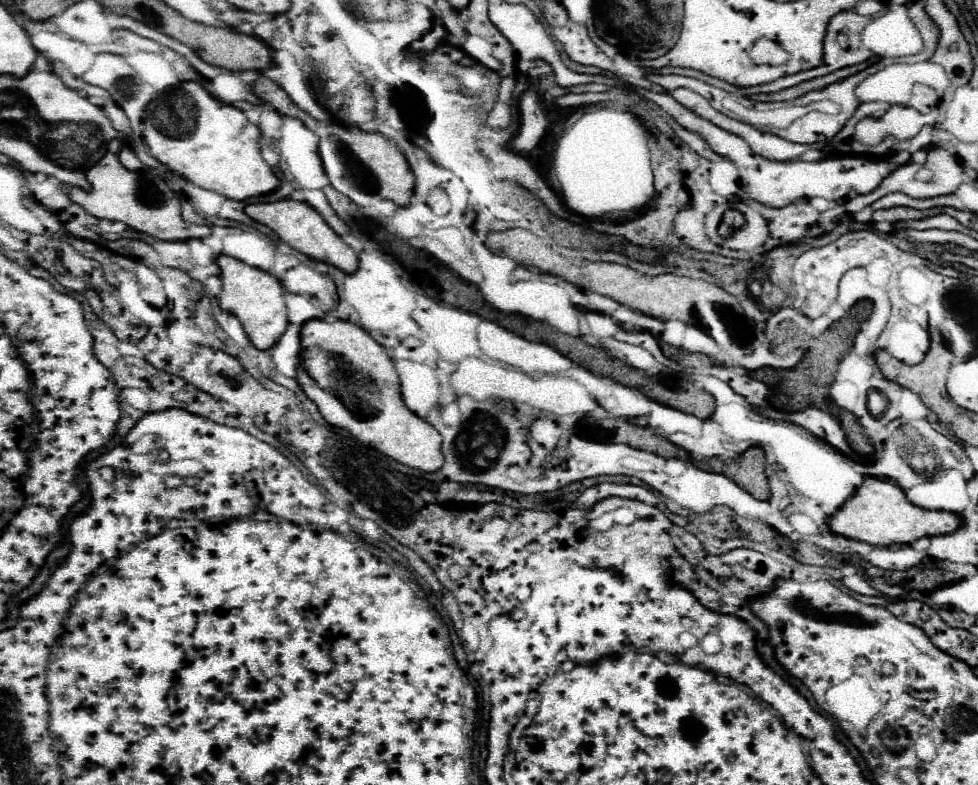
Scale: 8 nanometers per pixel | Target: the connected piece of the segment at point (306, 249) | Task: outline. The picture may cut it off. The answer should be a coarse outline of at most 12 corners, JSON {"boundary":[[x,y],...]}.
{"boundary":[[305,202],[245,206],[283,242],[347,274],[357,254]]}

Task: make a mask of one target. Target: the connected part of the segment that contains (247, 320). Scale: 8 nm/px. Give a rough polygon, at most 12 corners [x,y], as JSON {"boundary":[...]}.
{"boundary":[[219,256],[219,306],[255,348],[287,328],[285,290],[269,272]]}

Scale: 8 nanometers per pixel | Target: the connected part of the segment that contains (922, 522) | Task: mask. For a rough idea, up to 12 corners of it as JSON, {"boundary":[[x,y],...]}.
{"boundary":[[865,478],[827,526],[873,546],[913,544],[961,526]]}

